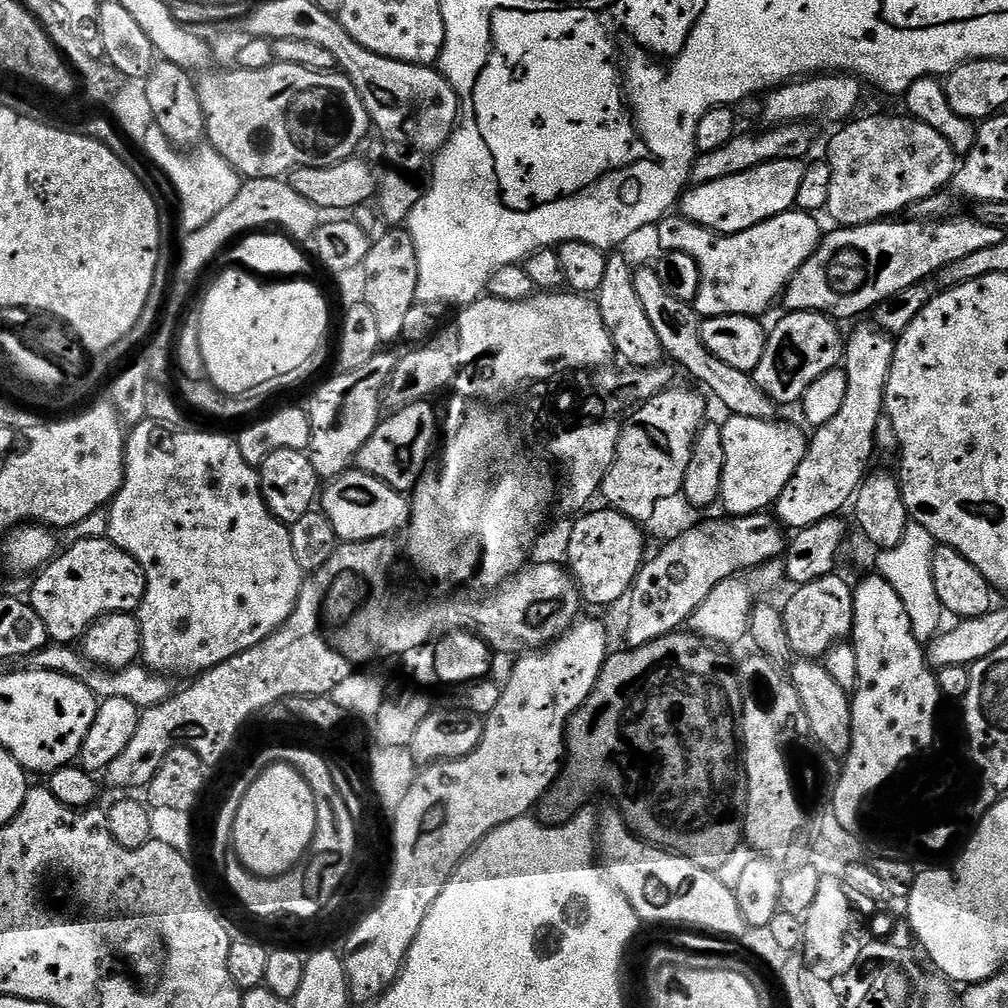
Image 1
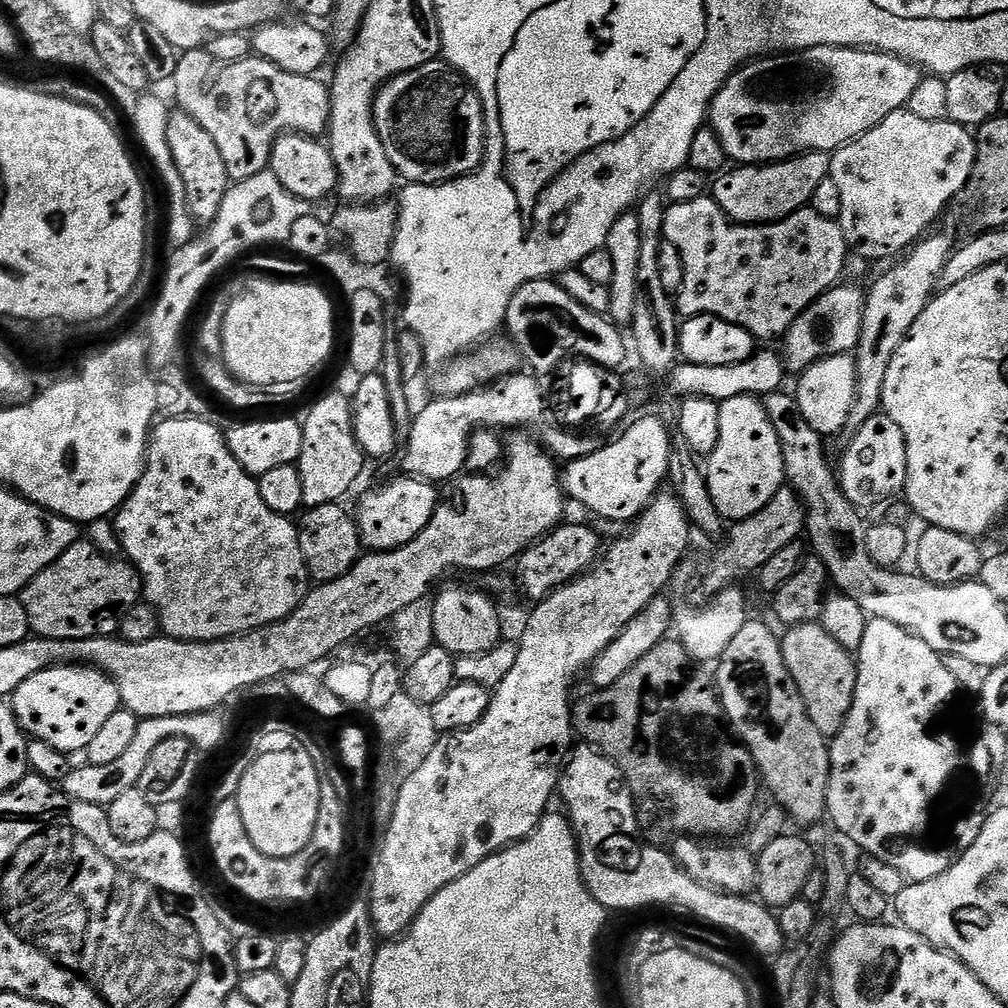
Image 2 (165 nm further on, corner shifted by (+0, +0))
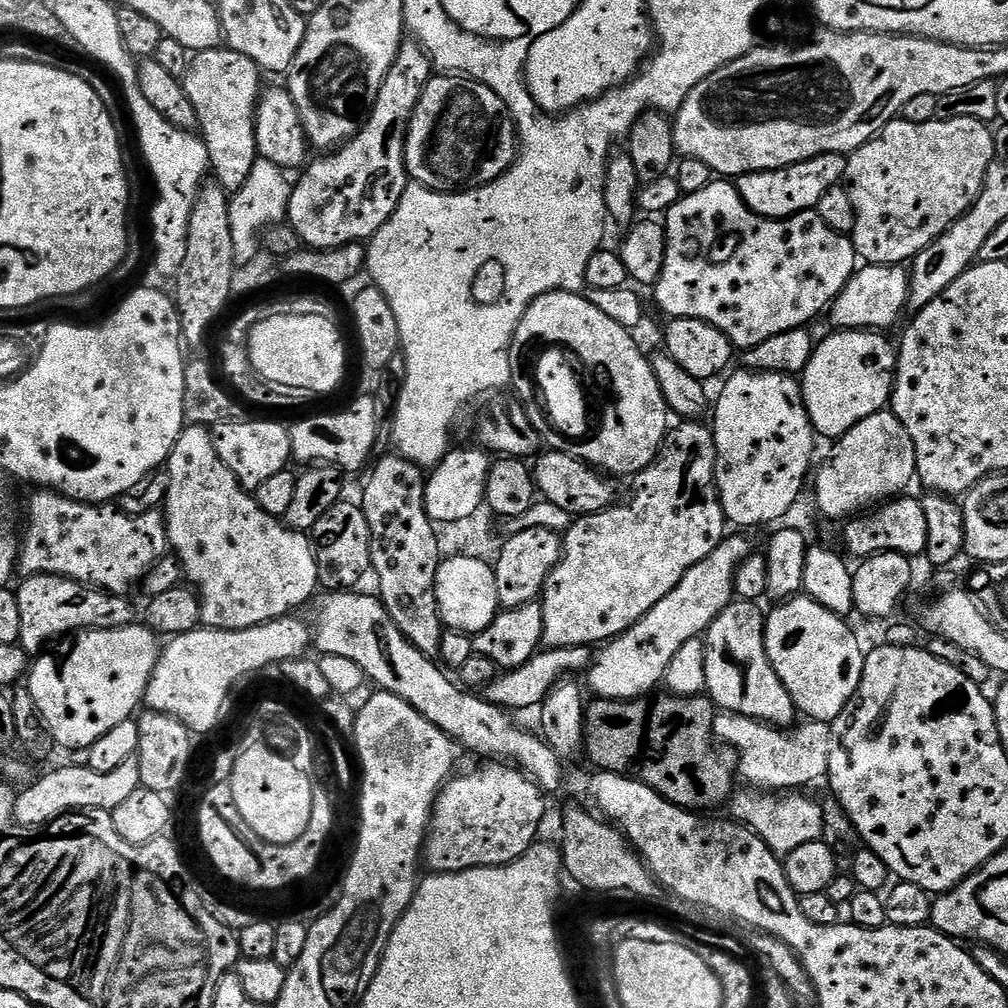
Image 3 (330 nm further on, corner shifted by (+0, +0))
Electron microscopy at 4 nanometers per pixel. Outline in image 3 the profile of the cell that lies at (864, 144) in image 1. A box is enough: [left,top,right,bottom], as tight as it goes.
[843,118,994,264]

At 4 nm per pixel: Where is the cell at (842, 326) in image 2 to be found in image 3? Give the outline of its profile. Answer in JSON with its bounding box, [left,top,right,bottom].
[830,264,910,330]

